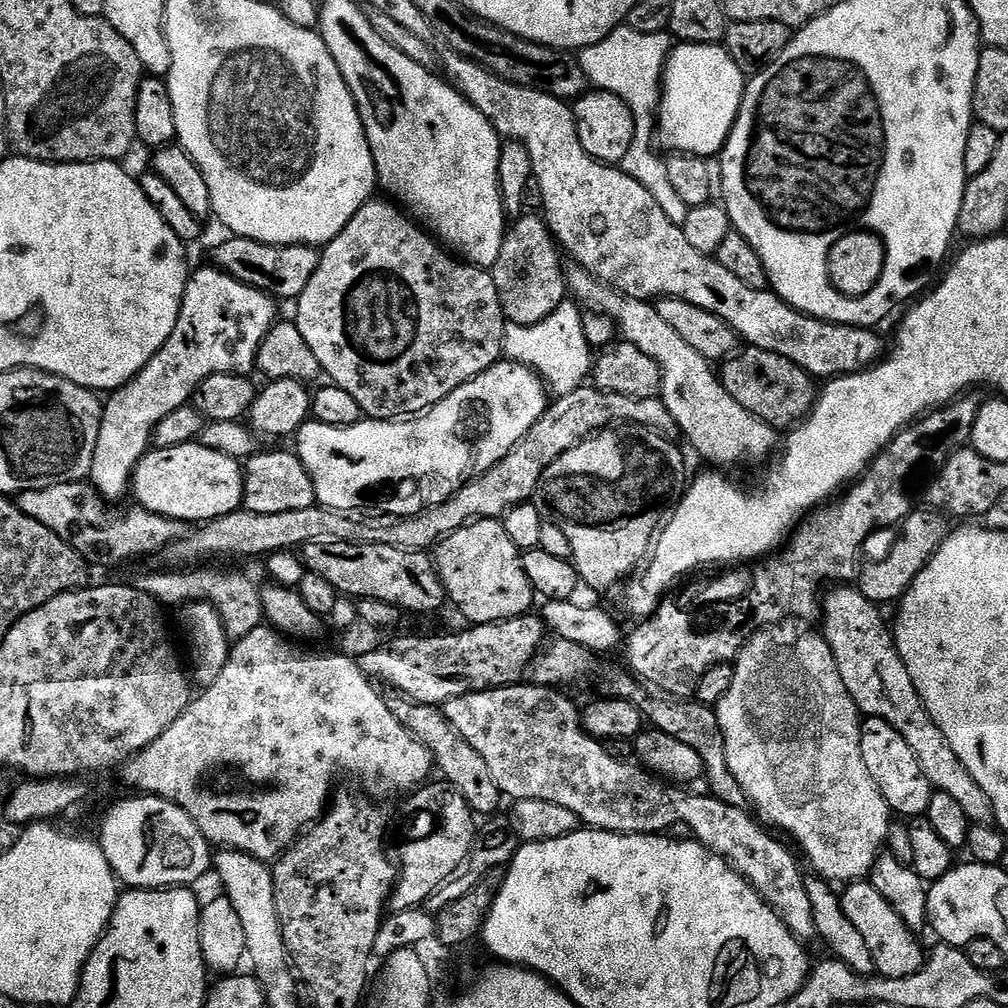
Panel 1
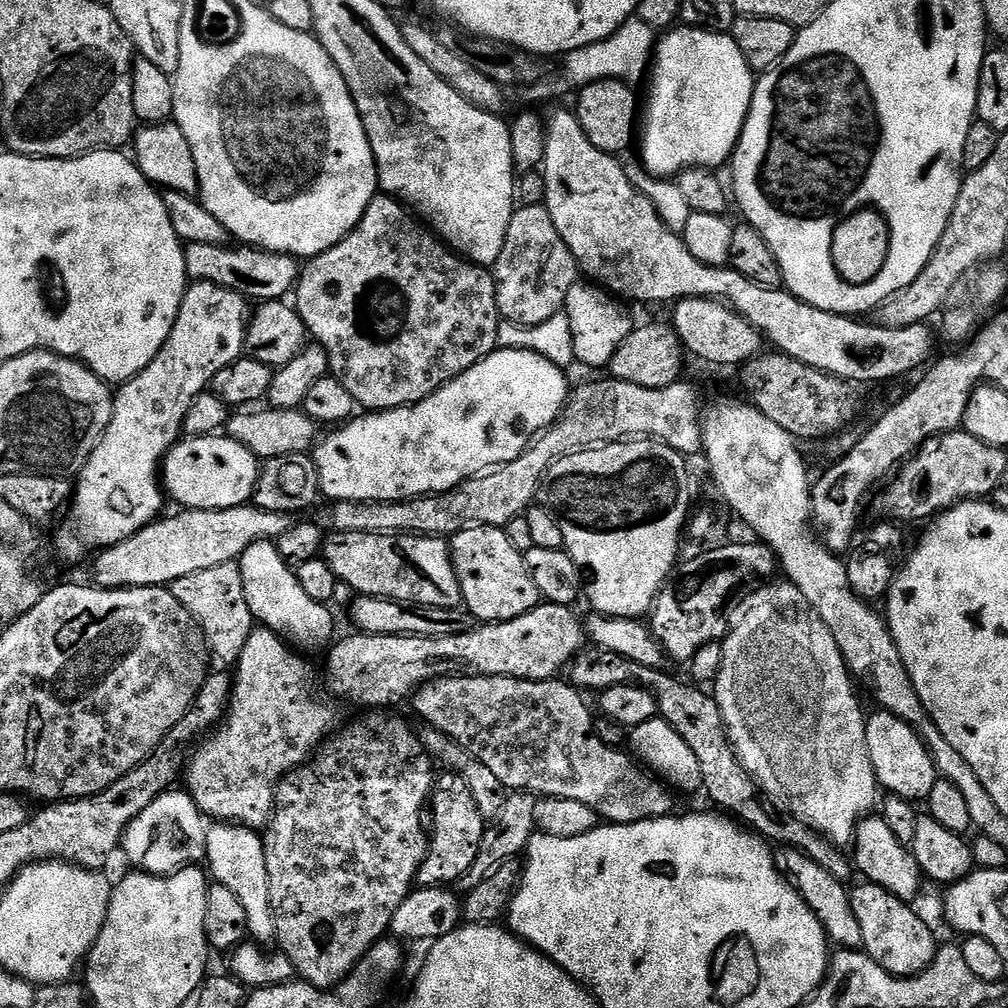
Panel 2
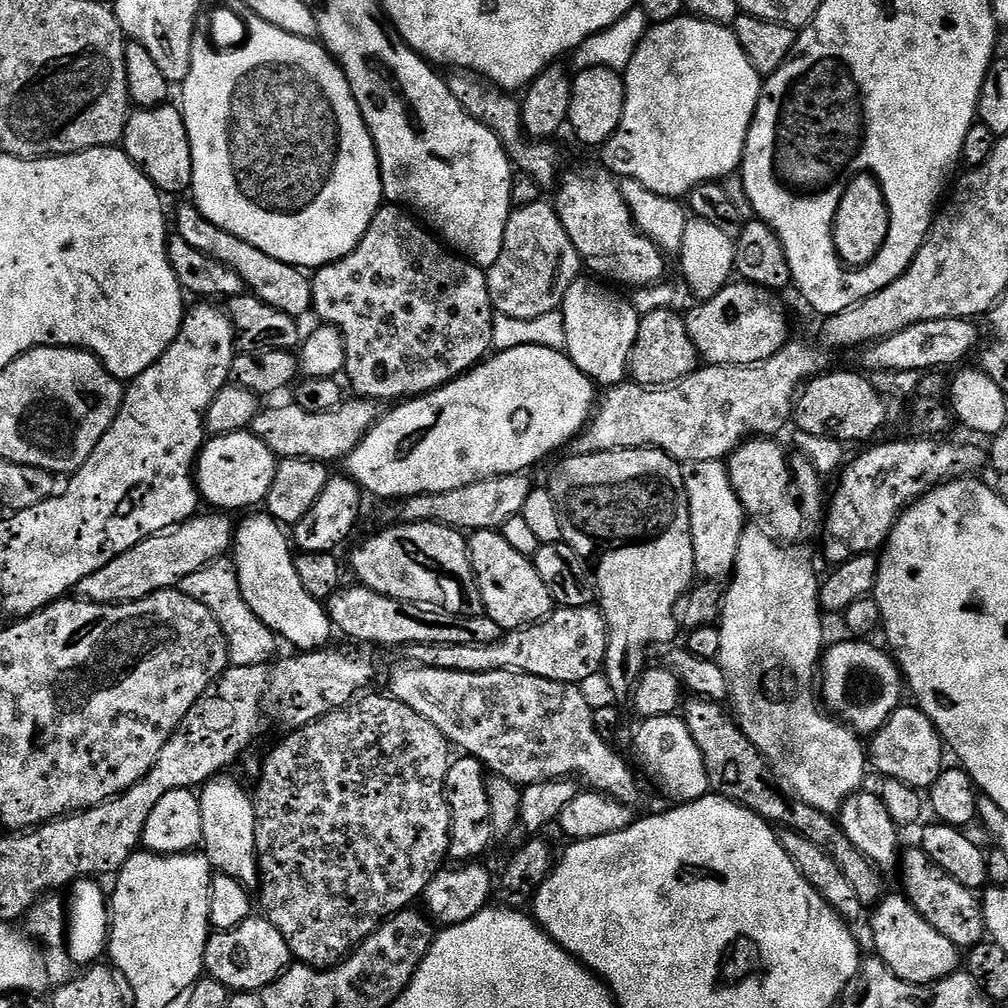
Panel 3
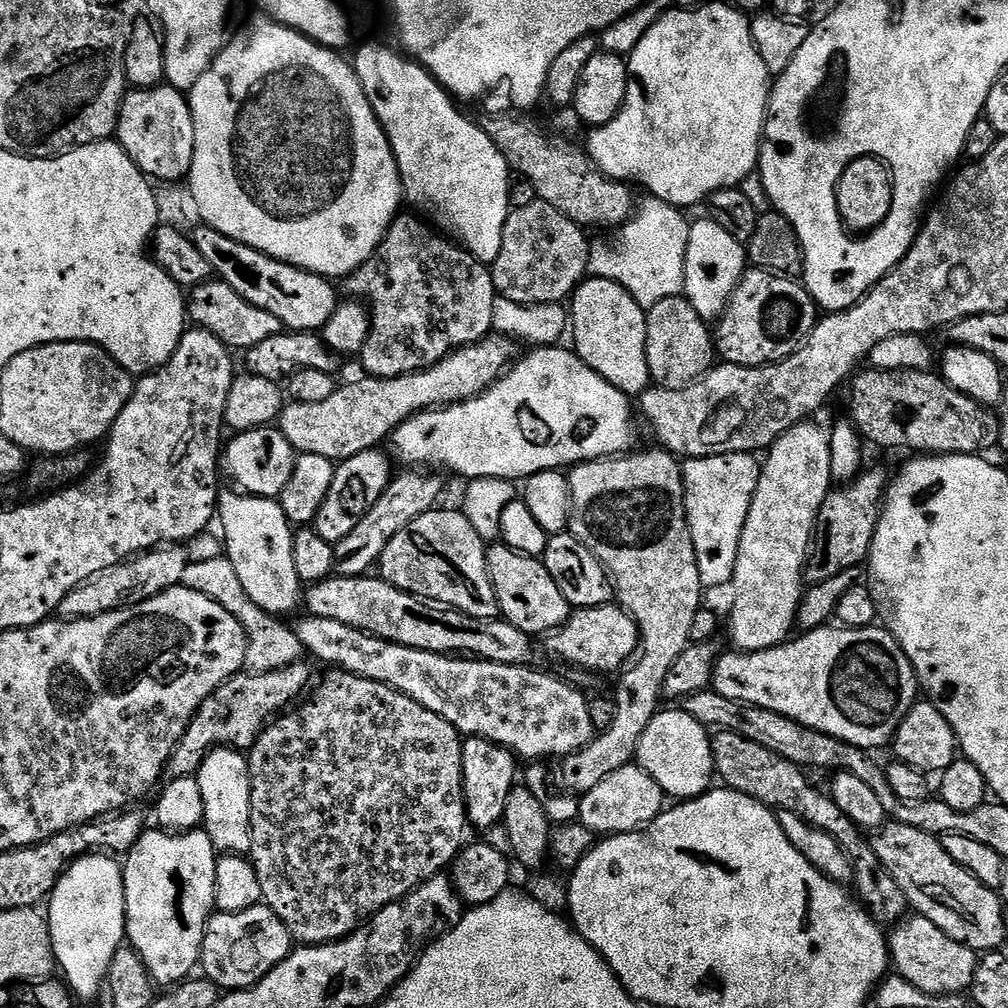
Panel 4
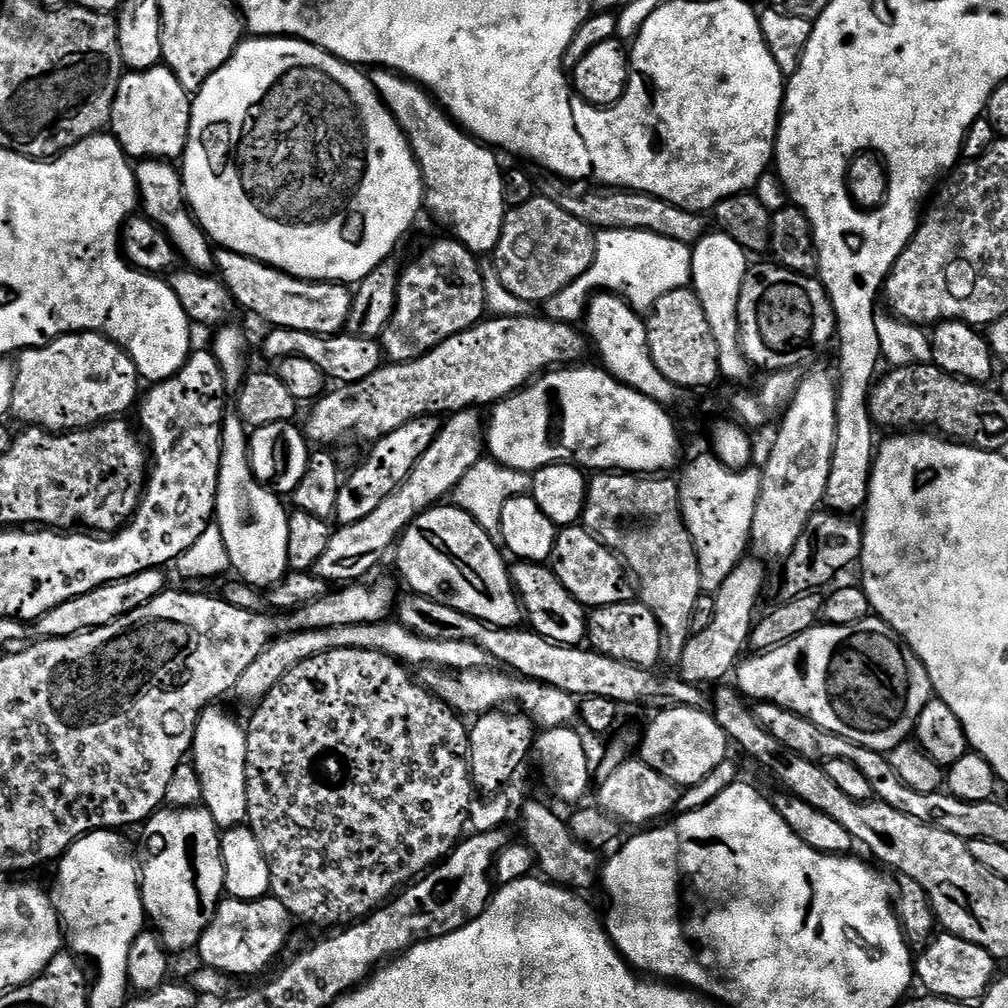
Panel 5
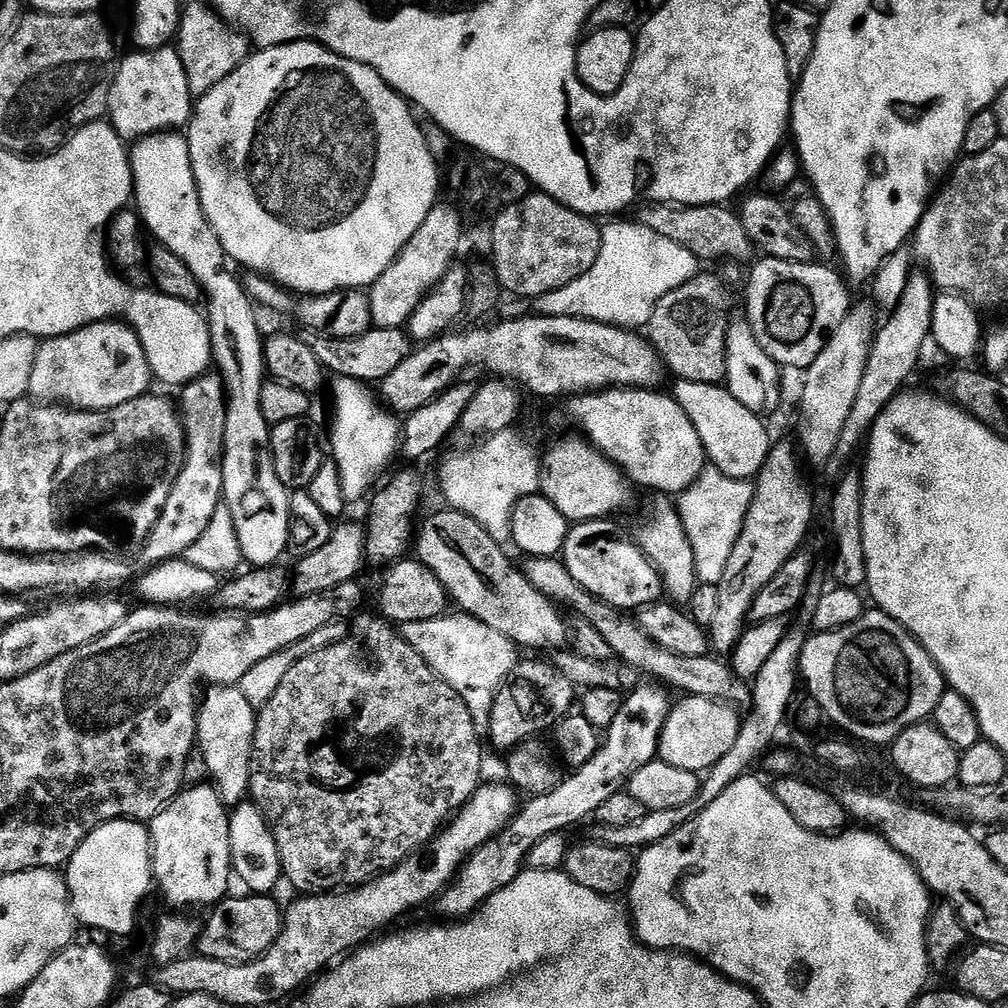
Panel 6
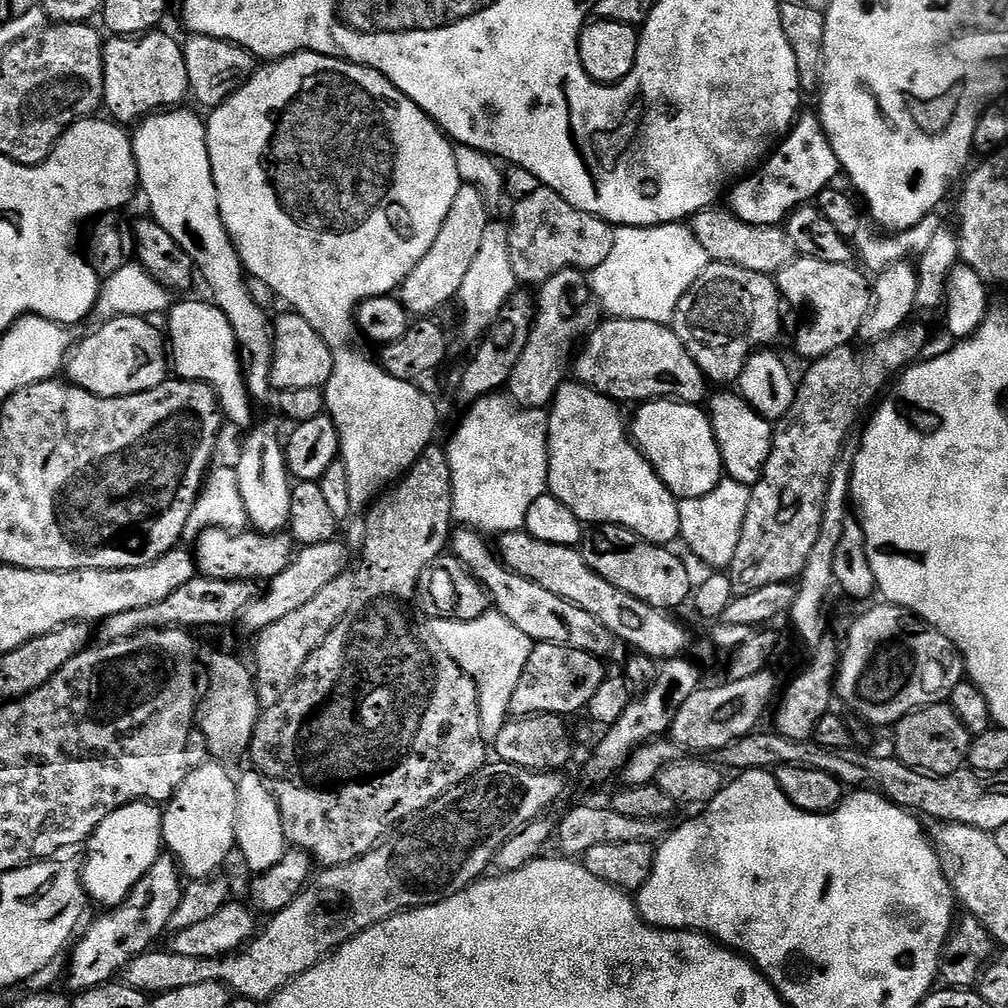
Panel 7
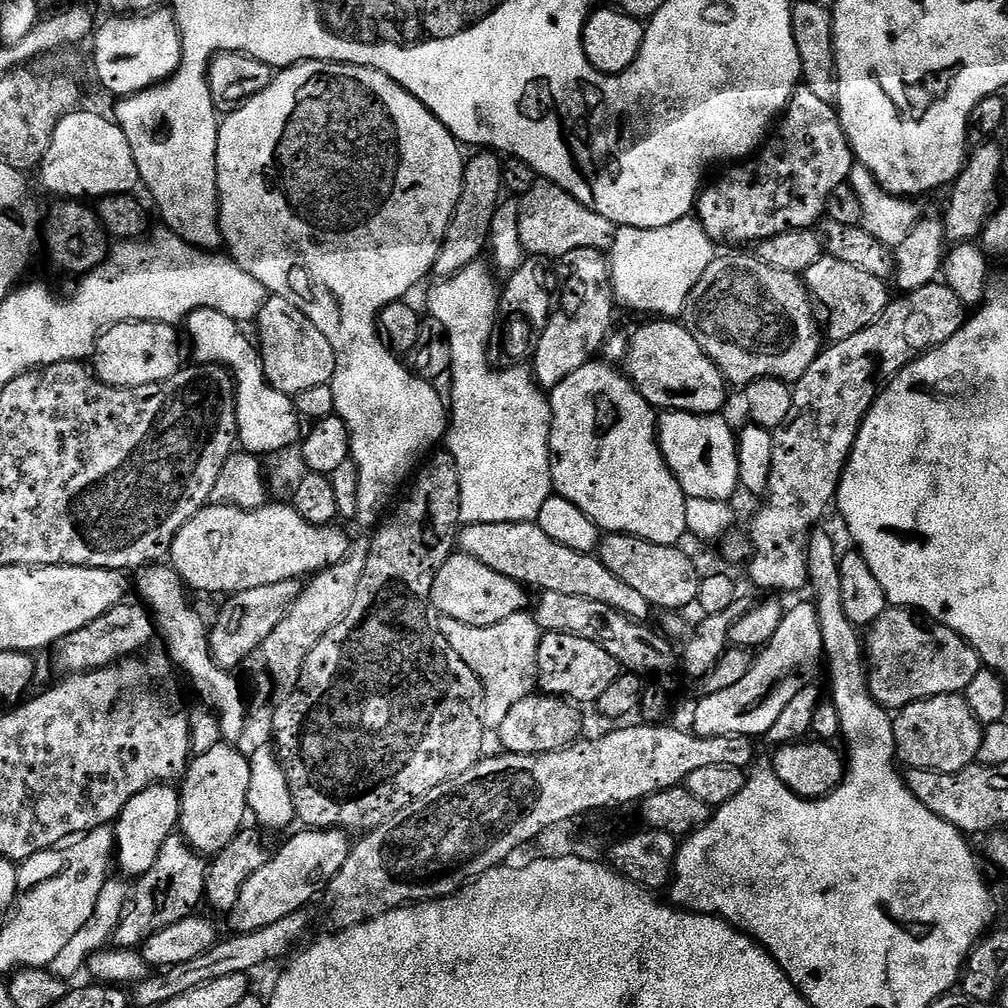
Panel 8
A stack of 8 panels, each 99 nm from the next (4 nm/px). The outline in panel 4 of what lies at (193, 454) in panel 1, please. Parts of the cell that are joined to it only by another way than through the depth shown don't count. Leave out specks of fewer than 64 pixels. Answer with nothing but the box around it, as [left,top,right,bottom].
[222,427,297,497]

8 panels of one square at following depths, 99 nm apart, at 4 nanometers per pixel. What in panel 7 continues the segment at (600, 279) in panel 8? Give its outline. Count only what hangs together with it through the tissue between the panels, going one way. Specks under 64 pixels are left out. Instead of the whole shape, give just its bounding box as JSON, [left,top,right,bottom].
[506,268,598,410]

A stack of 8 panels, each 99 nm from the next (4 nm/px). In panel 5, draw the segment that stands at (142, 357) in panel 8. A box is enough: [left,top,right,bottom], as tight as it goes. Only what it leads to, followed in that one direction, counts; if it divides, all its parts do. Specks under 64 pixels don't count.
[11,332,142,433]

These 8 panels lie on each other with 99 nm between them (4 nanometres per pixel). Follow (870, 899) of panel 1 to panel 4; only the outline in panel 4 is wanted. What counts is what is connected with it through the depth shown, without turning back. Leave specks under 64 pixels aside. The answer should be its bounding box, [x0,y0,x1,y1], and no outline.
[887,914,978,996]

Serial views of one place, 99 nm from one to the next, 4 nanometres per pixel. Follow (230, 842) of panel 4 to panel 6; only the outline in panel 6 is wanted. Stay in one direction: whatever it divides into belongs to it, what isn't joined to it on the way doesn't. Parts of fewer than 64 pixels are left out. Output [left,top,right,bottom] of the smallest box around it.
[194,686,257,806]

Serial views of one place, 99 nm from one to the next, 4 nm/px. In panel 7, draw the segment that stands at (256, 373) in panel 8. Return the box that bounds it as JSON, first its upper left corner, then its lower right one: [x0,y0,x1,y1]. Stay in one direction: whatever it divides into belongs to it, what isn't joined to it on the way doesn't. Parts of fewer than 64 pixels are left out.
[166,300,254,429]

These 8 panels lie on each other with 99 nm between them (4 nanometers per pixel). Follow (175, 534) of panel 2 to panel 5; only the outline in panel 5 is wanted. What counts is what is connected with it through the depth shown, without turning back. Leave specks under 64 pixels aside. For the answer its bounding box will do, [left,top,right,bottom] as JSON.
[34,568,165,640]

